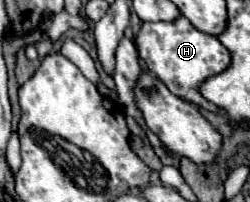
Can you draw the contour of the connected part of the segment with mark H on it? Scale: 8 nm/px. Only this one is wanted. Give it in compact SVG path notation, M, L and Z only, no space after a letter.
M177 17L175 21L159 21L159 23L143 23L139 33L135 35L135 47L145 65L167 85L167 89L193 103L195 107L203 107L215 115L225 115L225 111L211 101L201 97L201 83L213 75L223 73L231 65L231 53L221 45L221 41L213 35L207 35L195 29L187 17Z

